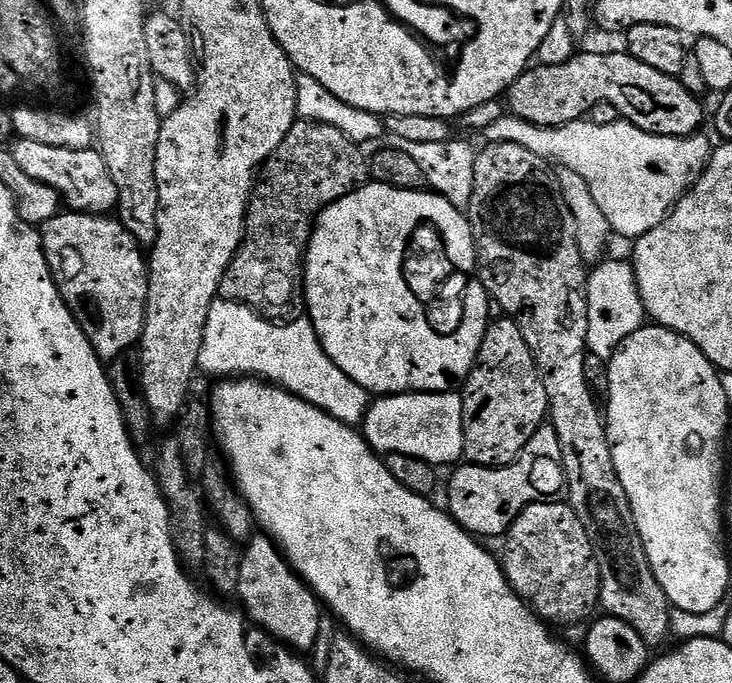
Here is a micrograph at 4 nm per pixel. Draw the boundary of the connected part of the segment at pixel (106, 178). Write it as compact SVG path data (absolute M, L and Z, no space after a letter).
M17 139L15 143L10 148L14 162L18 162L18 166L22 166L23 172L30 174L30 178L54 189L65 209L93 214L108 214L115 209L118 186L114 186L114 178L110 178L110 170L106 170L106 162L102 162L102 154L95 147L70 150L22 139Z

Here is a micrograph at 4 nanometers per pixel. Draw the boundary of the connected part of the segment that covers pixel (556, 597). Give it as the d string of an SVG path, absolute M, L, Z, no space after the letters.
M541 502L524 508L506 533L508 545L502 555L504 575L523 599L525 604L545 622L557 620L560 624L576 624L592 611L597 611L600 602L600 571L590 538L582 526L576 511L564 502Z

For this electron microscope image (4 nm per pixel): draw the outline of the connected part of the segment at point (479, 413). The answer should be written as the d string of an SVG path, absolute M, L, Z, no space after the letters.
M503 318L489 323L478 350L472 372L462 384L464 397L463 459L483 468L504 468L520 459L526 442L546 422L546 386L538 374L534 354L522 338L515 319Z

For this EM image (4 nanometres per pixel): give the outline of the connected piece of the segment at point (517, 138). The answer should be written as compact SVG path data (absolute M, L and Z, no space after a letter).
M505 114L502 118L498 118L498 122L494 122L494 126L487 128L482 136L488 144L526 146L526 150L538 153L544 161L557 160L560 168L569 168L574 170L574 174L580 174L586 186L590 186L590 194L594 194L594 202L598 202L598 210L606 214L606 222L610 222L613 233L617 237L625 236L629 242L639 240L666 219L673 206L704 173L704 168L714 151L713 145L708 145L704 134L655 136L643 132L641 128L629 124L623 118L610 126L598 126L593 124L591 119L585 118L570 122L561 128L539 128L530 122L522 122L522 118Z

